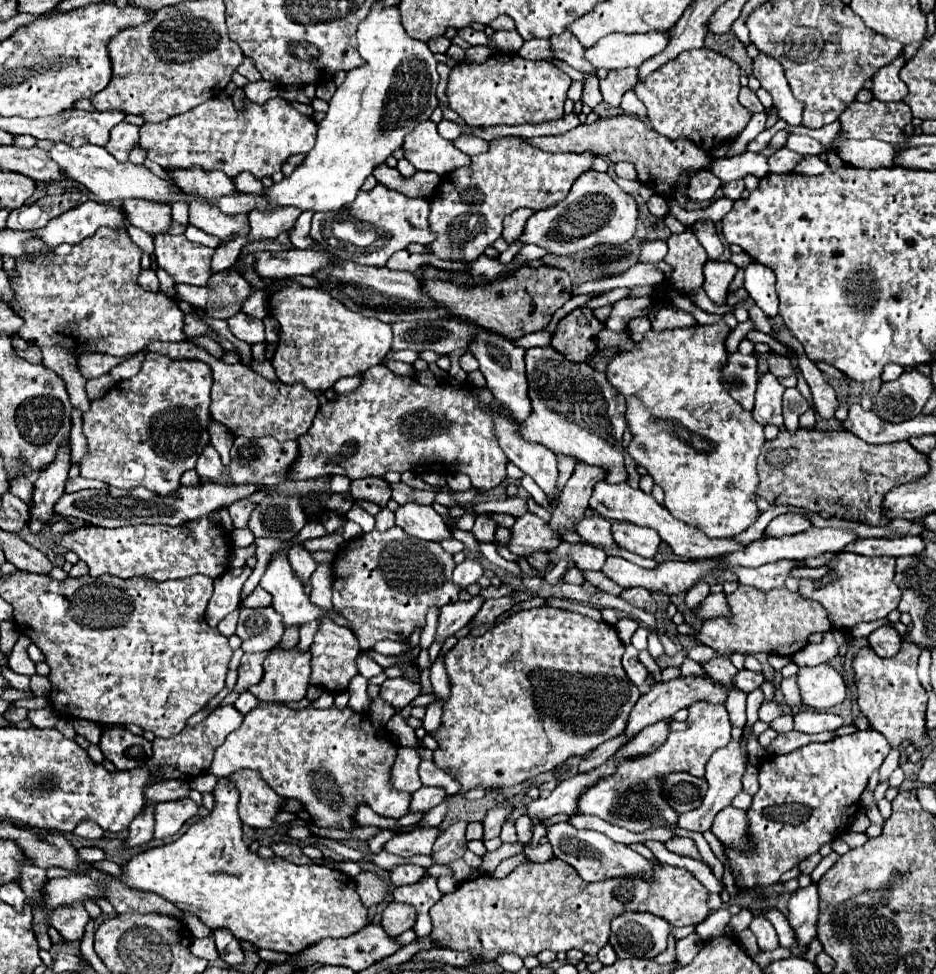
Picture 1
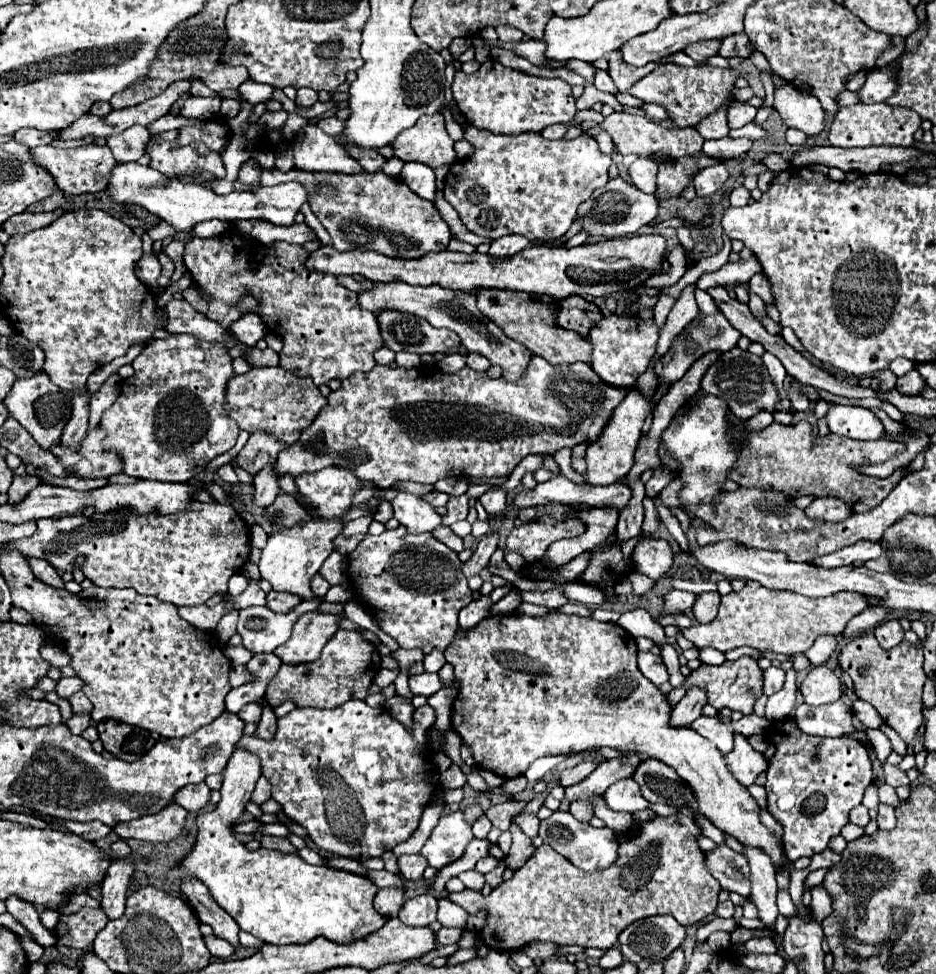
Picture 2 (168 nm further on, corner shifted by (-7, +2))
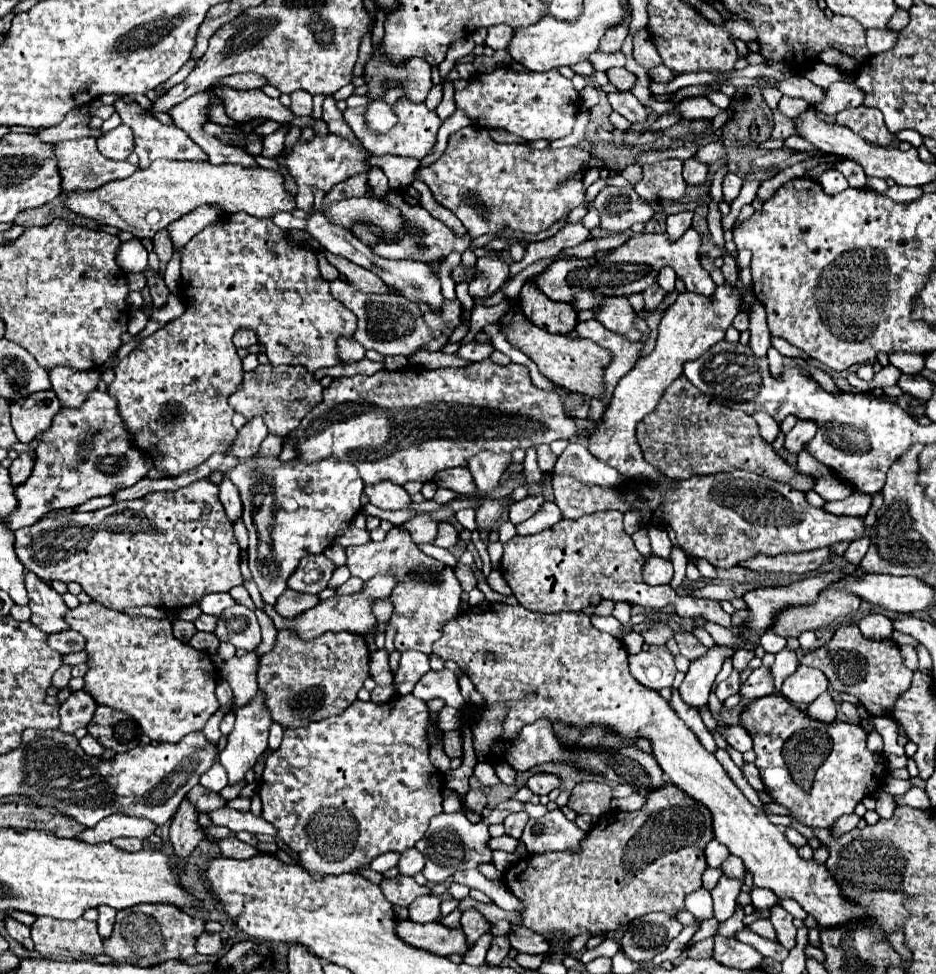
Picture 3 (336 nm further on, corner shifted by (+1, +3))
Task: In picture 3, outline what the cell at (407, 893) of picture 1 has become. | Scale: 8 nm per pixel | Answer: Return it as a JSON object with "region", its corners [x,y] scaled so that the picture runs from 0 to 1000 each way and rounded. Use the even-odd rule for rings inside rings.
{"region":[[[537,857],[533,861],[522,861],[522,872],[535,872],[535,874],[542,874],[542,876],[548,876],[552,872],[552,861],[544,859],[544,857]]]}

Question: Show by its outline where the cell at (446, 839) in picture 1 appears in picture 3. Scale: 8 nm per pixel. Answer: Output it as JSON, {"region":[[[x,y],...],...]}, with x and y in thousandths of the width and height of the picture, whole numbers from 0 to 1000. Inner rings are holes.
{"region":[[[503,810],[503,812],[495,818],[495,829],[497,829],[499,833],[516,835],[518,826],[520,826],[520,818],[518,818],[518,814],[516,814],[514,810]]]}

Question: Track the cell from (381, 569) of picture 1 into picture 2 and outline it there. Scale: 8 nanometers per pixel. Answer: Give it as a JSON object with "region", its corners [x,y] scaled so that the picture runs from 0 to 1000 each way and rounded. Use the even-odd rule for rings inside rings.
{"region":[[[426,540],[422,544],[411,544],[405,550],[392,550],[373,569],[373,595],[390,618],[411,618],[411,624],[403,628],[403,637],[407,639],[407,647],[411,651],[416,651],[428,665],[448,665],[452,667],[452,671],[458,671],[463,665],[475,667],[482,661],[490,645],[488,630],[505,616],[493,581],[495,579],[490,571],[475,559],[465,554],[458,546],[439,548],[433,540]]]}

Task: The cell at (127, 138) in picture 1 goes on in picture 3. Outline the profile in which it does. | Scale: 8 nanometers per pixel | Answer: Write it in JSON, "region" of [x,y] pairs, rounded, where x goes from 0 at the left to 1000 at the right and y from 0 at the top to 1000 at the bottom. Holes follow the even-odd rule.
{"region":[[[127,128],[125,132],[116,134],[114,139],[108,139],[104,143],[104,153],[116,161],[116,163],[136,163],[142,155],[142,134],[136,128]]]}

